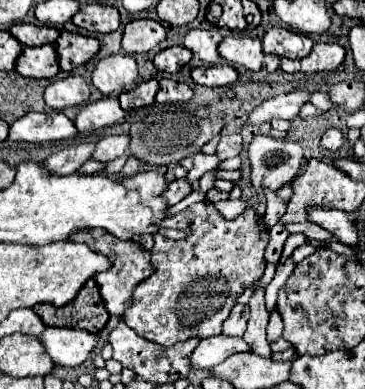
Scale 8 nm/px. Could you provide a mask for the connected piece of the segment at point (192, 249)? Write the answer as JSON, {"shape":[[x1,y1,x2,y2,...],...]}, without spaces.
{"shape":[[210,201,194,203,172,221,188,221,188,237,172,241,154,235,154,273,134,289,134,303,124,321,140,337,158,345,176,345,188,337,210,337,222,333,222,323,236,305,236,297,264,273,264,249,270,241,268,227,252,207,228,221]]}

